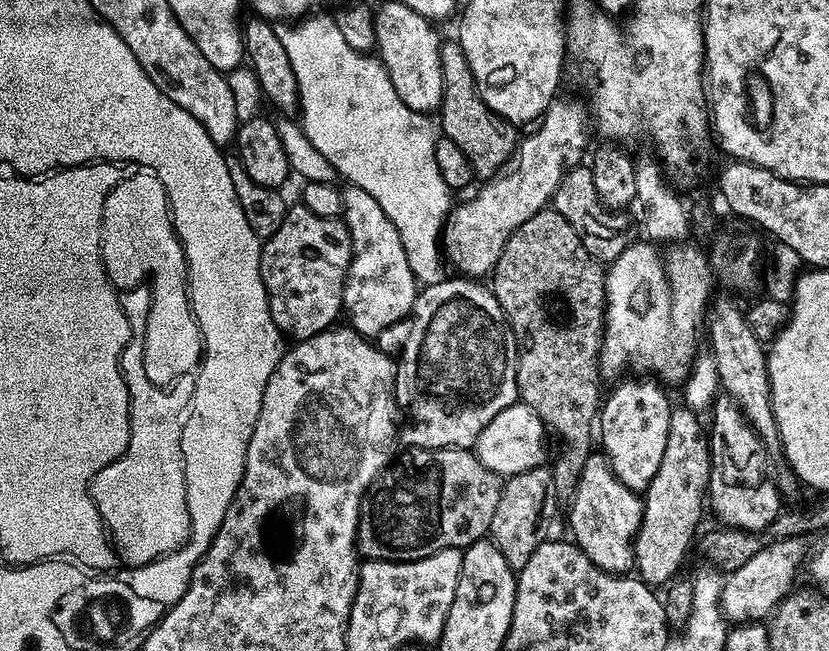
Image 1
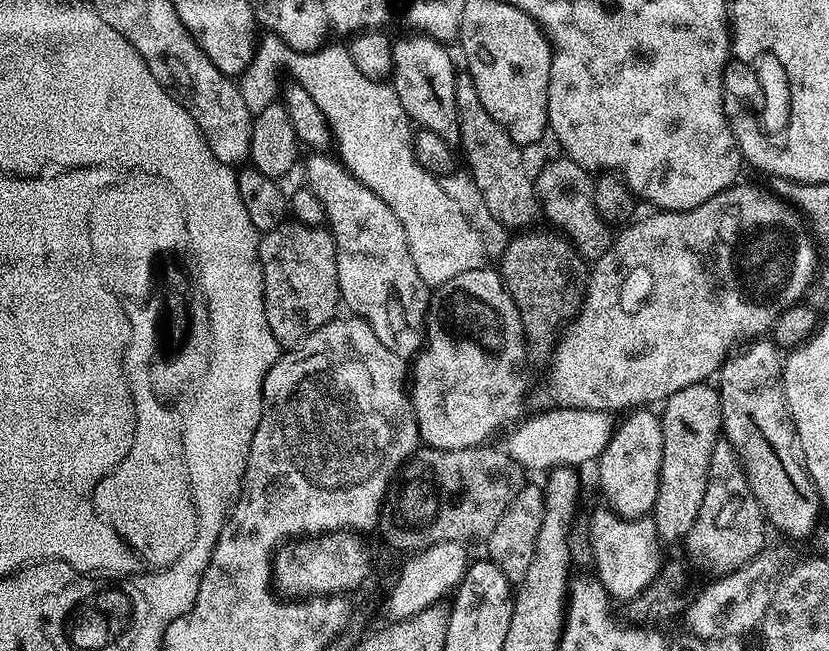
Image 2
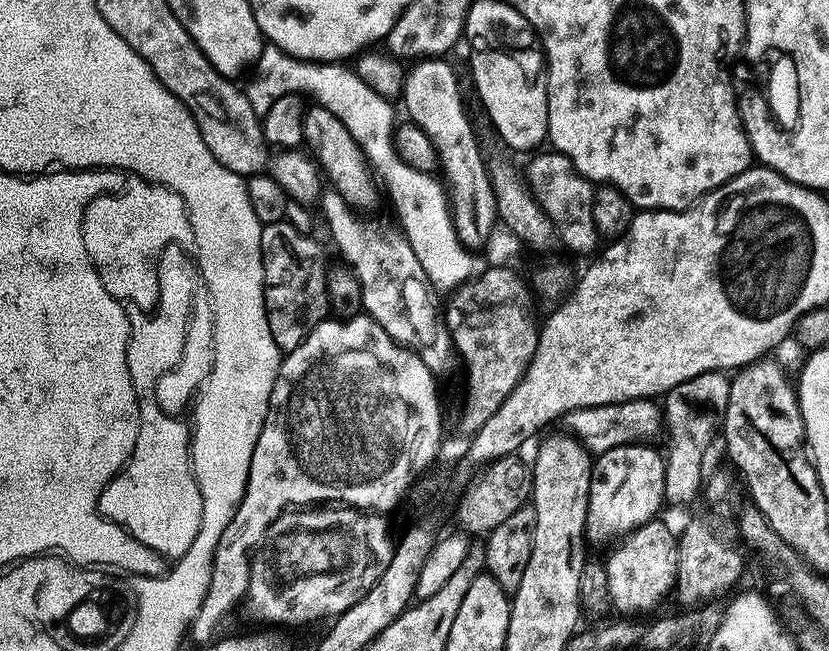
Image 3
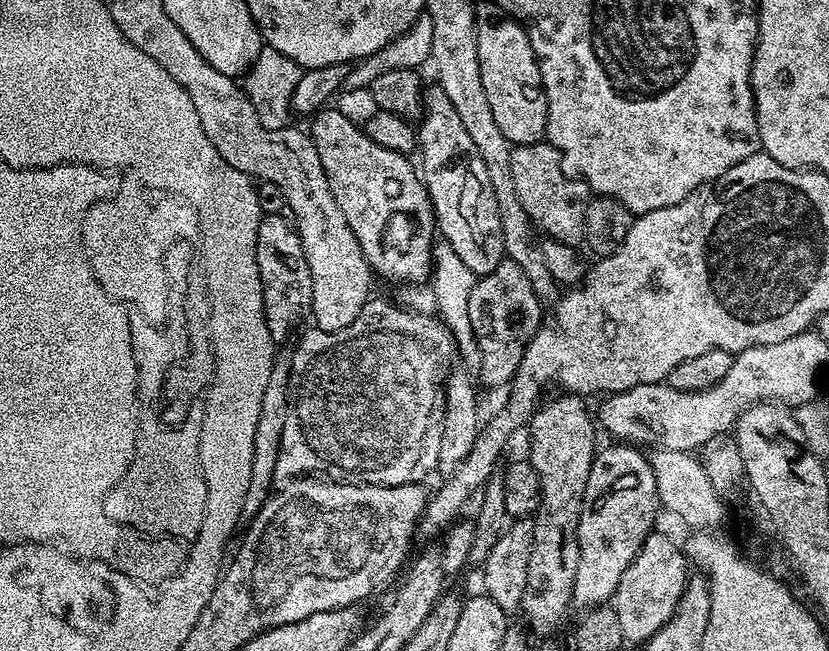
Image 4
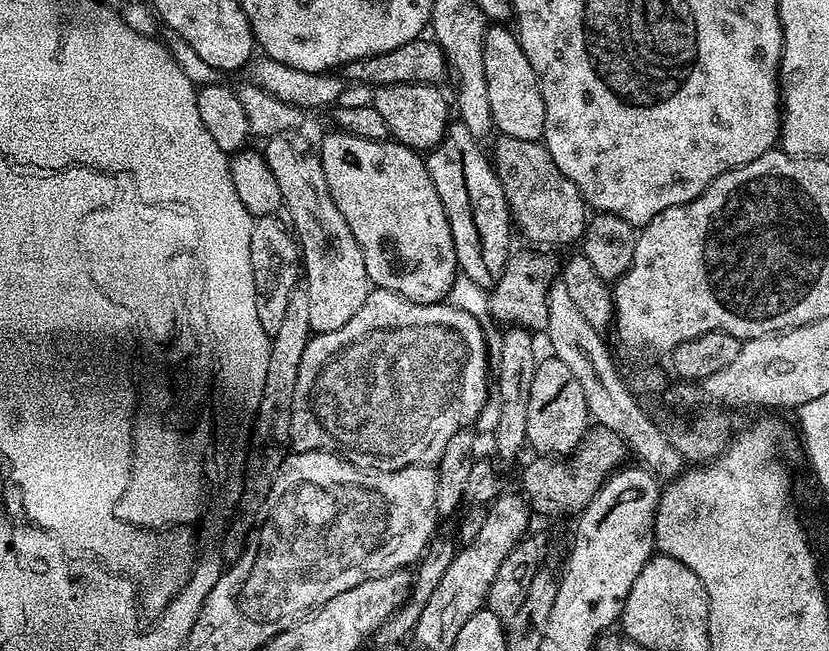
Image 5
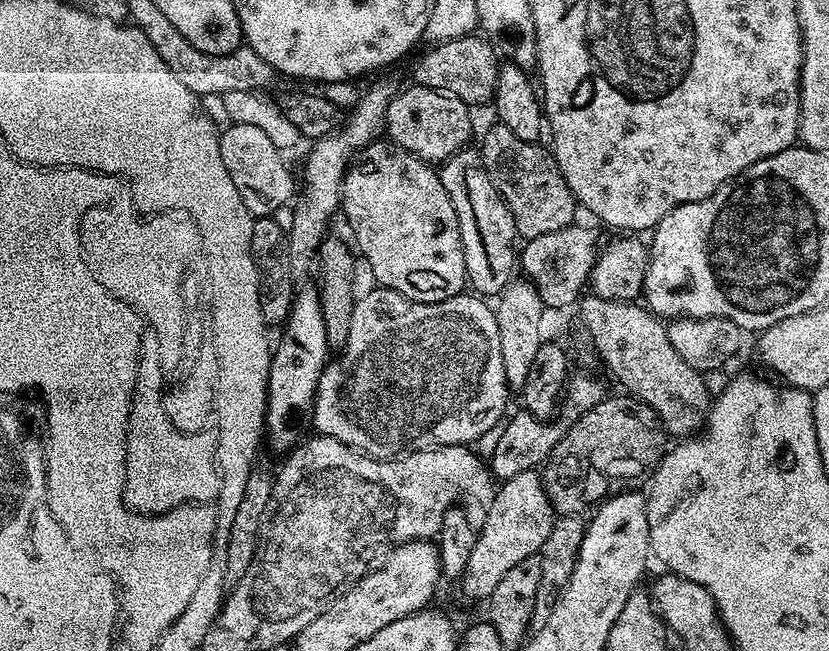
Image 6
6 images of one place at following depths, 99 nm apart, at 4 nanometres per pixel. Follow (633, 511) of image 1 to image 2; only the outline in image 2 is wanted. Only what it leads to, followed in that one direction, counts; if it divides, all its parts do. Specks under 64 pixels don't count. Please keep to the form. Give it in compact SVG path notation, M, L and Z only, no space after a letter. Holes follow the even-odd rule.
M603 507L594 509L592 517L588 520L588 540L592 543L592 560L596 563L594 575L613 601L631 602L640 597L642 592L654 582L655 576L659 574L662 565L662 557L660 558L662 541L656 529L655 519L651 515L629 518L613 512L611 507Z

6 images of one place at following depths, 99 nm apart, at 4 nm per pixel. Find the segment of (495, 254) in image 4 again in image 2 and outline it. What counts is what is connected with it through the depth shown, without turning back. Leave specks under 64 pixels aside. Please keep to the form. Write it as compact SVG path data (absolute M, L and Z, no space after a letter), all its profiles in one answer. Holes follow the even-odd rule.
M407 34L392 46L392 75L390 83L408 119L413 125L434 130L450 145L459 145L458 110L455 108L455 82L458 68L452 65L452 56L439 40L419 34Z

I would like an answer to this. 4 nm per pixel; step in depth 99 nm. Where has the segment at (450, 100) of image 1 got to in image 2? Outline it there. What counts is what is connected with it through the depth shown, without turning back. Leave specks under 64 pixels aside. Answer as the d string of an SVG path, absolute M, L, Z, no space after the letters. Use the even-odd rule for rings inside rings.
M466 70L461 71L456 78L455 108L458 110L459 147L463 157L464 154L466 156L467 169L492 216L509 230L531 227L536 216L539 217L540 207L533 177L526 170L523 149L490 117L490 112L478 97L473 76Z

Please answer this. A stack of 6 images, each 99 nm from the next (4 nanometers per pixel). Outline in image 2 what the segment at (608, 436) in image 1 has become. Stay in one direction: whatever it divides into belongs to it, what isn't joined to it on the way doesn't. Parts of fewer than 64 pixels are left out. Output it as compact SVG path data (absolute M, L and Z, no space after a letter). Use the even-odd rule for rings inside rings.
M632 410L627 413L624 421L615 425L610 442L604 447L604 453L598 458L600 464L600 488L604 491L607 503L613 512L620 516L635 518L647 516L656 507L658 498L658 482L660 481L660 467L662 466L662 426L660 416L652 410Z

